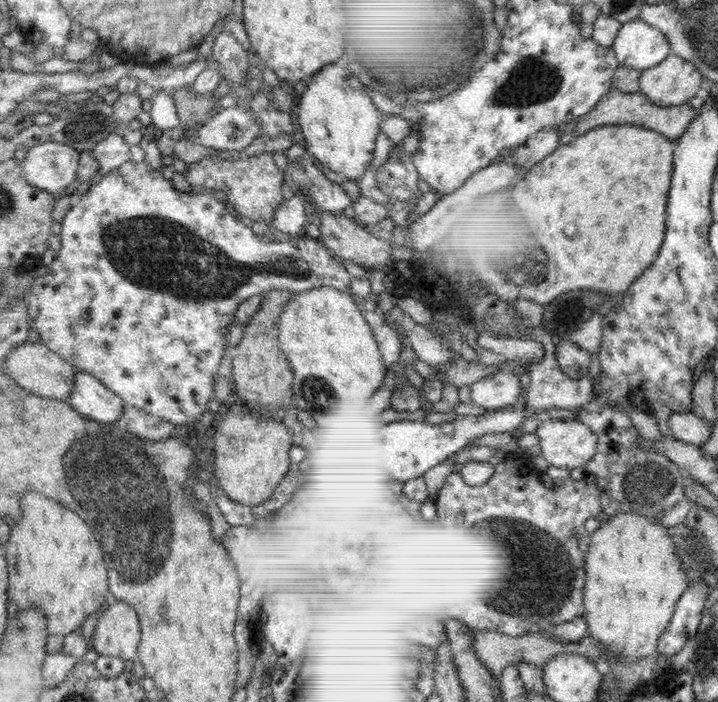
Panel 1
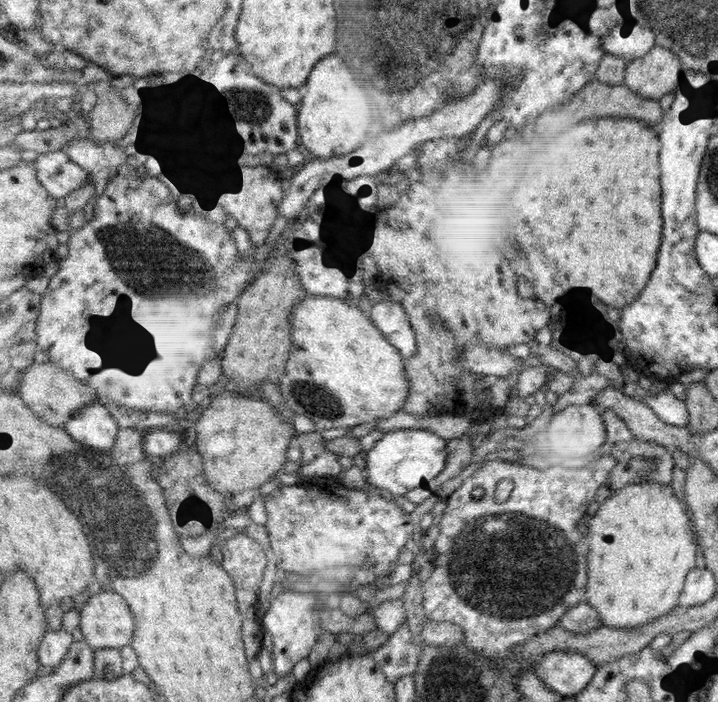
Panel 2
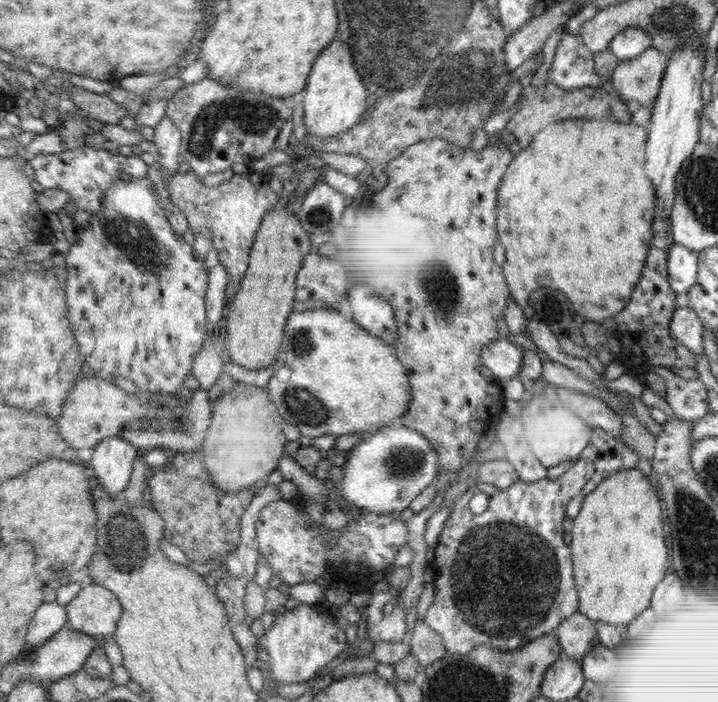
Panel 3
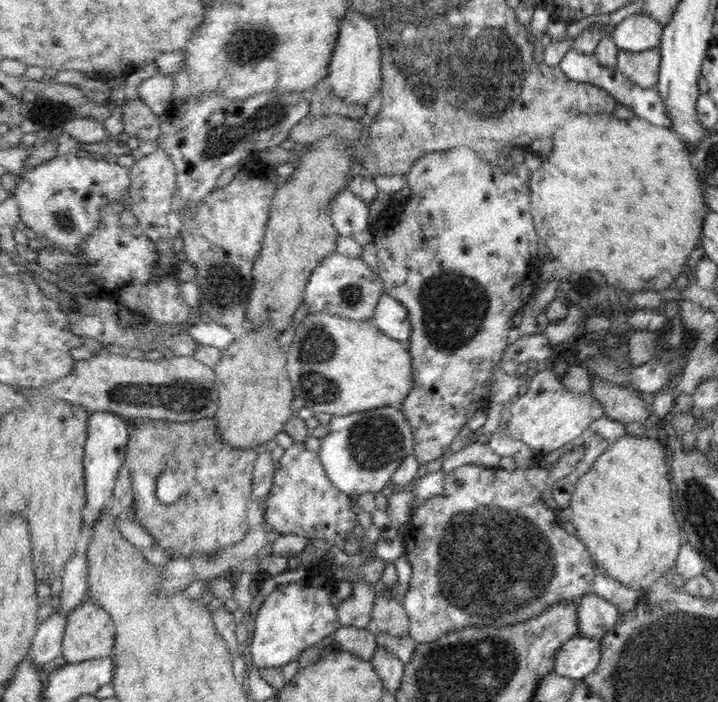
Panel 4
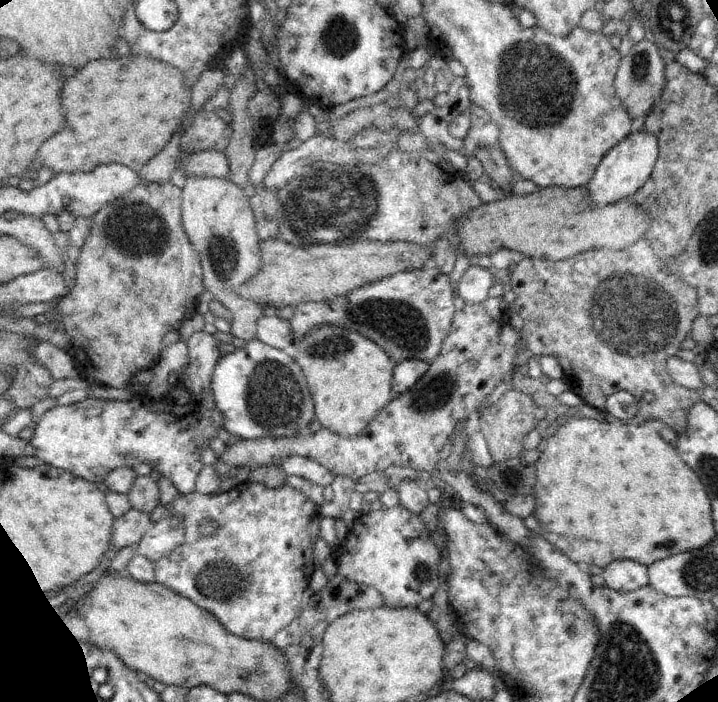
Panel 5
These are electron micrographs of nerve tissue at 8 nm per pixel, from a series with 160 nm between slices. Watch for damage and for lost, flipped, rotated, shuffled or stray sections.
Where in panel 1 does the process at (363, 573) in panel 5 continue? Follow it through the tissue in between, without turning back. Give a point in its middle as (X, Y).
(568, 445)

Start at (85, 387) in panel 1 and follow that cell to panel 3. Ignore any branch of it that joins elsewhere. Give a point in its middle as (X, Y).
(114, 461)

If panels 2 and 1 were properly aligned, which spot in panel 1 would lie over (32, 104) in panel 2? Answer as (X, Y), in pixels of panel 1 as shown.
(36, 98)

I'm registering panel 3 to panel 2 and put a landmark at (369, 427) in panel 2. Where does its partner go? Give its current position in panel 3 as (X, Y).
(359, 432)

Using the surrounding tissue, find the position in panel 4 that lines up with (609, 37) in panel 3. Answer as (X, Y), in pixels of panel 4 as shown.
(611, 37)

